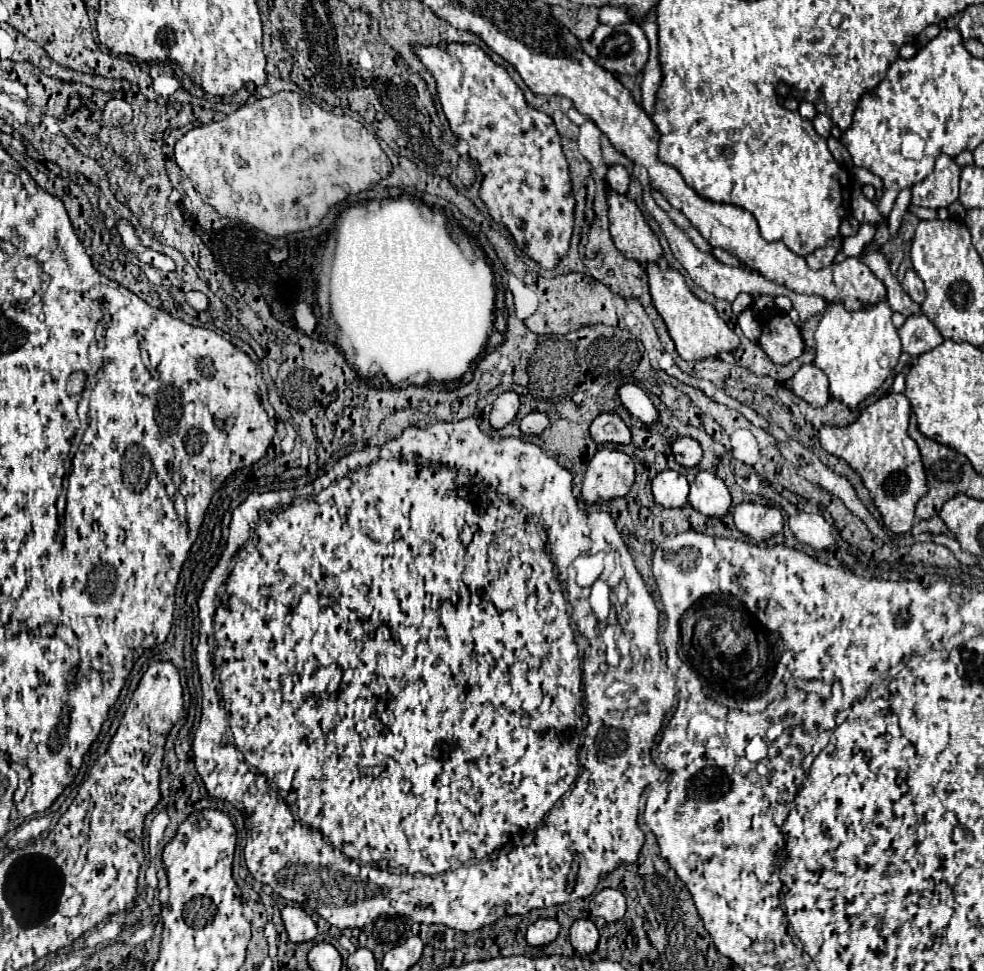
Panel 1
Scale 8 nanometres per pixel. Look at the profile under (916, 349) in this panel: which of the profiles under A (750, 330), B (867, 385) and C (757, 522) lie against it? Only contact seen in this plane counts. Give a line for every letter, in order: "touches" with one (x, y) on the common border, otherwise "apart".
A: apart
B: touches (899, 339)
C: apart

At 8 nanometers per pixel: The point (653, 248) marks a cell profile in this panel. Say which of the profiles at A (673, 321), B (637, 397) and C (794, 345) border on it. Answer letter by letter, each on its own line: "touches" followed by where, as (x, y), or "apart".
A: touches (653, 262)
B: apart
C: apart

